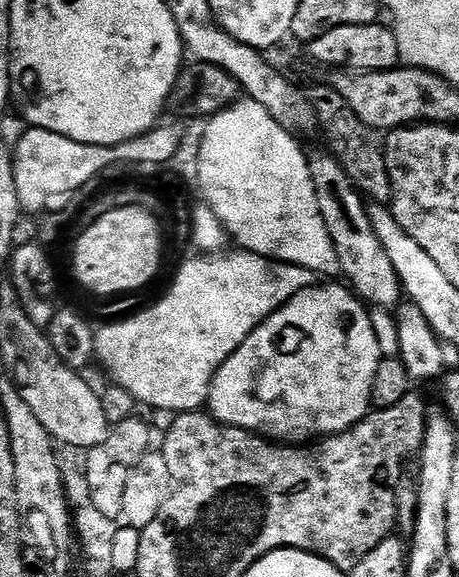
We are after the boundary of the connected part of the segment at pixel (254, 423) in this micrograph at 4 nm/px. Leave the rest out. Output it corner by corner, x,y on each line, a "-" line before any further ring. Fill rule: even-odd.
315,283
310,288
301,289
296,295
292,295
292,299
288,299
288,303
284,303
284,307
277,309
266,321
261,321
256,327
256,331
252,331
252,335
248,335
248,339
244,339
244,343
240,343
236,352
216,371
210,384
208,398
208,412
214,420
220,422
221,425
247,429
248,432
256,433
258,436
275,443
285,443
291,447
298,447
303,443
313,442
315,439
343,433
346,429
363,421
366,414
371,412
372,379
376,379
376,367
380,367
384,356
382,345
378,342
378,333
374,330
374,321
370,318
371,310
345,284
342,284
343,286
334,285
338,283
322,284
326,285

